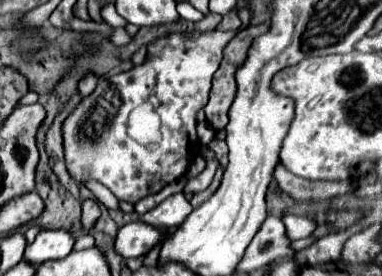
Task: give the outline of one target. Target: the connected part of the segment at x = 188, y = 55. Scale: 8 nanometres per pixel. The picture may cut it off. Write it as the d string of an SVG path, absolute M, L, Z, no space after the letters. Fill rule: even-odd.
M185 31L185 33L173 33L165 35L161 39L155 39L147 47L147 59L141 65L135 65L131 71L113 75L109 79L103 79L97 89L83 99L75 111L65 119L63 129L63 143L65 143L65 161L69 163L69 171L73 171L73 177L77 181L83 179L97 179L105 187L113 191L113 195L121 201L137 203L139 199L161 191L165 185L177 181L185 175L189 163L199 153L197 147L197 111L207 103L209 91L211 91L211 79L221 63L221 53L229 39L233 39L237 31ZM139 103L151 103L155 113L161 119L161 141L141 145L135 139L127 139L127 115L135 109Z

